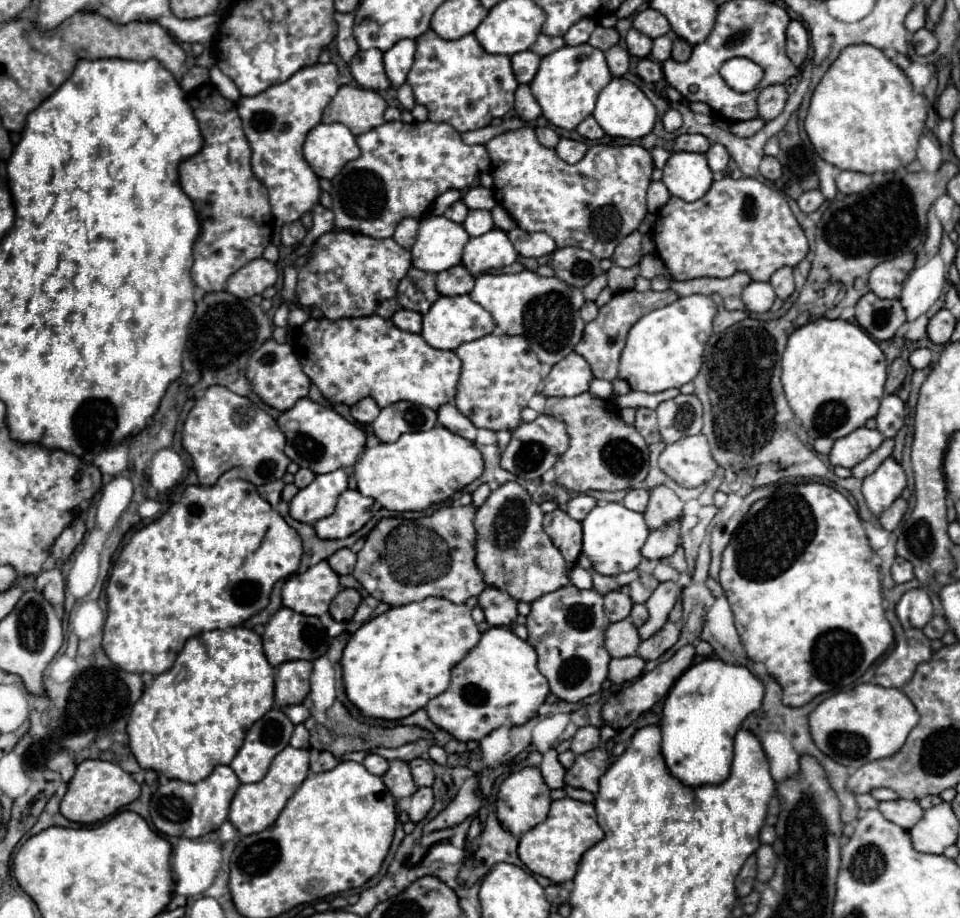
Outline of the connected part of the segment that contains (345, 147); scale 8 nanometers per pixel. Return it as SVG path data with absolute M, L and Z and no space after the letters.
M320 123L316 125L308 137L306 137L306 143L304 143L304 159L308 161L308 165L314 169L314 173L318 177L324 177L324 179L334 179L342 167L354 159L358 159L360 155L360 147L356 145L356 137L350 135L350 131L346 131L346 127L342 127L342 123Z

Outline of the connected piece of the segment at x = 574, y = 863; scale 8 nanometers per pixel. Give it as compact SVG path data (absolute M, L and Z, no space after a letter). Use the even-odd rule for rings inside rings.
M564 797L564 799L552 801L548 817L540 825L520 835L518 855L520 855L520 861L532 873L548 877L552 883L564 883L574 879L582 855L602 837L604 837L604 831L596 821L594 805Z

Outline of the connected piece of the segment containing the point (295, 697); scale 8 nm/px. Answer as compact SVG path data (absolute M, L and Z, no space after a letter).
M310 661L282 663L276 673L276 703L280 707L302 703L310 691L310 675L312 675Z

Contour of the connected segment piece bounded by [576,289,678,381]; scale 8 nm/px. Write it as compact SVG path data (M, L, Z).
M622 291L622 293L616 293L612 297L612 301L608 301L604 307L600 307L600 315L586 323L586 329L584 329L584 337L582 341L576 345L576 353L580 353L592 367L594 371L594 377L598 379L606 379L606 381L614 381L618 377L618 367L620 367L620 355L622 355L622 349L626 345L626 337L628 337L628 331L630 327L640 319L644 317L646 313L654 311L654 309L660 309L660 307L666 307L670 303L674 303L678 299L678 295L674 291Z

